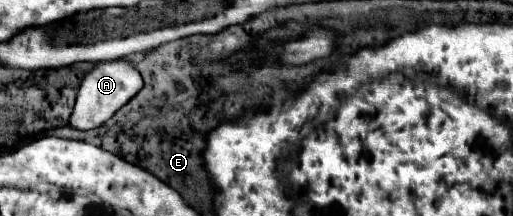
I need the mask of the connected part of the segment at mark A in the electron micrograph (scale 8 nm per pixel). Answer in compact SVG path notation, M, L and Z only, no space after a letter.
M125 59L121 61L113 61L113 63L97 63L83 79L77 91L77 103L71 115L69 125L73 129L79 131L87 131L87 129L95 129L101 127L107 119L111 119L133 95L137 95L137 91L141 91L143 87L143 79L141 73L137 71L137 67Z

